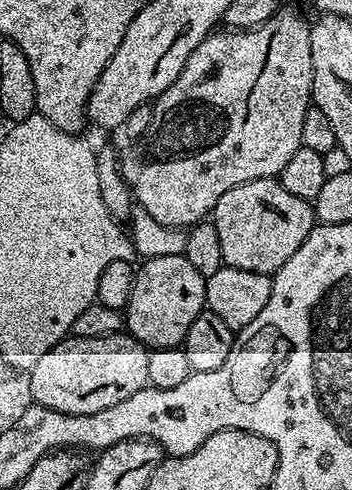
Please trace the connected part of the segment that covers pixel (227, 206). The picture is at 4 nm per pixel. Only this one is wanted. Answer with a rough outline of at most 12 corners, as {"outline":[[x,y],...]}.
{"outline":[[278,178],[245,181],[213,212],[221,257],[274,276],[316,226]]}

